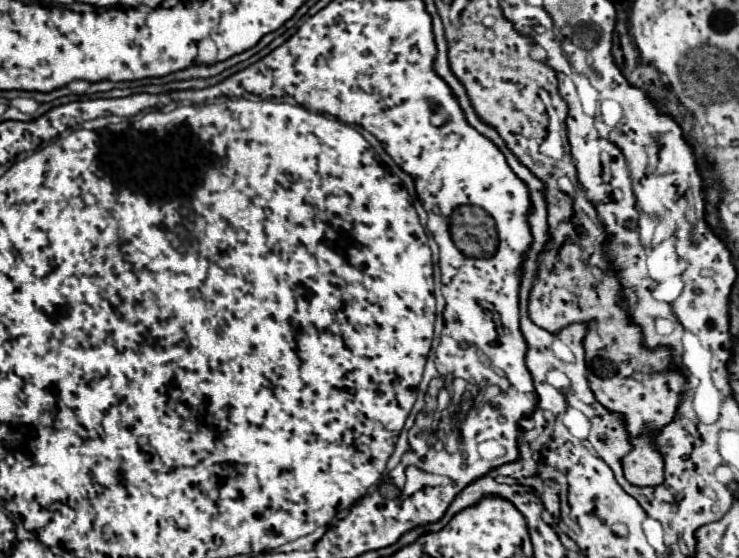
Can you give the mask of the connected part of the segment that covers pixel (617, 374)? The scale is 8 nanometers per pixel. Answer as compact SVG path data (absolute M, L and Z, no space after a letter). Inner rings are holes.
M566 238L558 256L556 256L556 266L548 274L538 274L532 290L530 290L530 302L528 302L528 314L536 326L542 326L544 330L556 332L562 326L570 322L584 320L588 322L588 334L584 338L584 350L586 350L586 378L590 384L590 390L594 392L596 400L604 404L612 412L622 412L626 418L626 428L630 432L630 440L634 444L632 452L622 458L622 468L624 468L624 478L634 484L634 486L658 486L664 480L664 462L662 456L654 450L650 432L666 426L672 422L676 408L680 404L680 394L684 388L684 378L678 372L670 370L670 350L668 348L656 348L656 350L646 350L642 348L642 332L636 324L630 322L626 308L618 304L620 300L620 284L614 274L604 274L602 280L596 280L590 270L584 270L588 262L582 260L582 248L576 240Z

